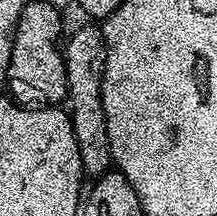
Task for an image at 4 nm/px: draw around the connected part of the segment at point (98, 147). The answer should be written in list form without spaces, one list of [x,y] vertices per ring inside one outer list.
[[[85,22],[82,28],[68,33],[63,44],[65,53],[65,73],[67,74],[67,111],[71,126],[75,130],[75,142],[79,142],[81,170],[86,177],[96,178],[114,167],[111,154],[111,138],[107,138],[107,114],[103,114],[101,83],[105,69],[105,39],[100,27],[93,22]]]

